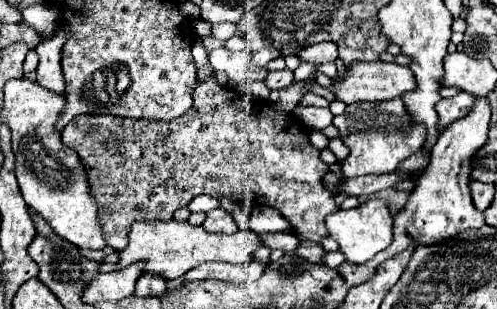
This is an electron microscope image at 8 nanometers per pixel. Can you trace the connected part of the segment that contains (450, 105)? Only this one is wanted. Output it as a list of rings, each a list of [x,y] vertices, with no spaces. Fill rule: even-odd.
[[[460,91],[454,97],[440,99],[438,105],[436,105],[436,111],[438,111],[438,117],[440,117],[440,125],[448,125],[448,123],[460,119],[460,115],[466,115],[468,107],[472,107],[474,101],[476,101],[476,97],[470,95],[470,93],[464,93],[464,91]]]

